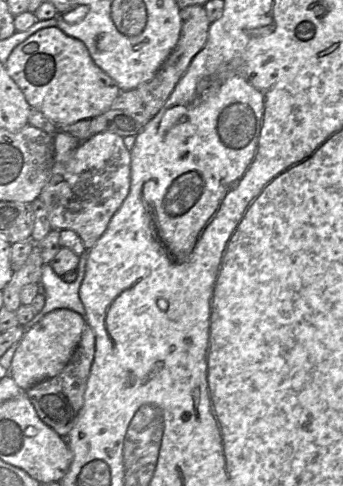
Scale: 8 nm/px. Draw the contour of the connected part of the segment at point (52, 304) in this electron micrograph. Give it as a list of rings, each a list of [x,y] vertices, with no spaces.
[[[88,251],[79,256],[77,278],[73,283],[66,283],[53,270],[50,264],[43,265],[41,283],[45,289],[45,305],[34,318],[25,325],[30,330],[45,315],[56,309],[70,309],[79,313],[86,320],[86,311],[80,299],[80,286],[86,272]]]

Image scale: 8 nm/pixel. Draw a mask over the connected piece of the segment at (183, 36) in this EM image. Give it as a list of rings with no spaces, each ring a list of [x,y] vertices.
[[[193,5],[181,9],[180,17],[182,20],[182,28],[176,47],[158,70],[154,78],[137,87],[137,91],[144,103],[145,110],[150,120],[162,109],[177,83],[187,71],[193,58],[202,50],[208,39],[211,23],[208,20],[203,5]]]

